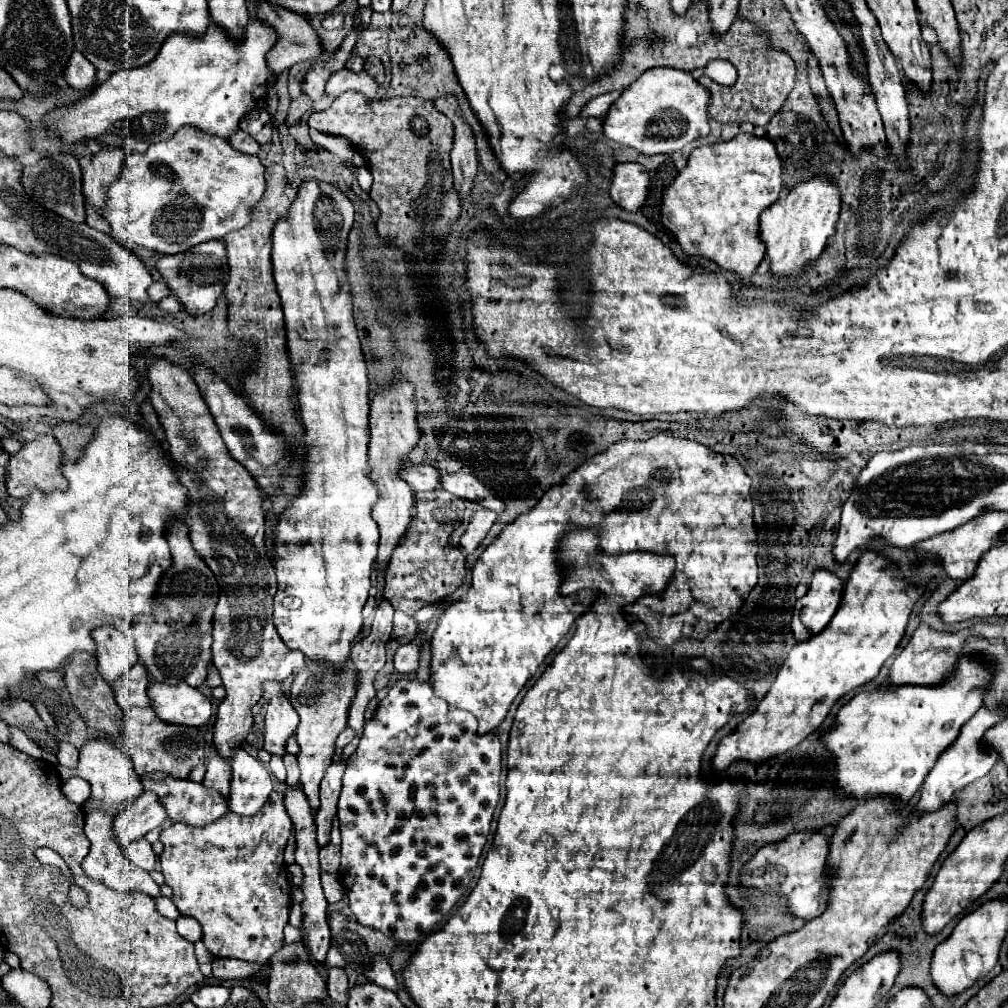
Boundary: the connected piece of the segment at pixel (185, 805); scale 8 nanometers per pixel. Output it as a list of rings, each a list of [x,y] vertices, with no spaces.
[[[157,771],[157,773],[143,775],[141,783],[143,783],[143,791],[153,791],[159,797],[159,801],[165,807],[167,817],[171,821],[183,821],[187,825],[201,827],[201,825],[213,823],[215,819],[219,819],[223,813],[229,811],[225,797],[217,789],[207,789],[207,787],[203,787],[203,783],[193,783],[191,779],[175,779],[167,773]]]

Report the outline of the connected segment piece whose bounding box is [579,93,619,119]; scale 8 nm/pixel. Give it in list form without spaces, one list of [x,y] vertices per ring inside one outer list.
[[[607,93],[607,95],[599,95],[591,101],[587,101],[587,105],[581,109],[579,117],[581,119],[587,119],[587,117],[597,117],[597,119],[603,119],[609,111],[609,105],[617,99],[619,95],[617,93]]]

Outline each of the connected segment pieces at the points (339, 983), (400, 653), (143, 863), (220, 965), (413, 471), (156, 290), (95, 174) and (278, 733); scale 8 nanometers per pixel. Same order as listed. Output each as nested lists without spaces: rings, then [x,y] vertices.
[[[329,969],[327,973],[327,993],[331,1001],[347,1001],[347,975],[343,969]]]
[[[413,641],[413,643],[407,643],[407,645],[401,645],[397,649],[397,653],[393,655],[393,663],[395,663],[395,669],[403,675],[411,675],[415,673],[417,669],[417,663],[419,663],[419,643]]]
[[[145,839],[135,841],[133,845],[129,845],[129,847],[125,849],[125,855],[129,857],[129,861],[131,861],[131,863],[135,863],[137,867],[143,867],[145,871],[155,869],[157,857],[155,857],[155,853],[153,853],[151,845],[149,845]]]
[[[215,959],[213,961],[213,977],[227,981],[227,979],[243,979],[255,971],[265,969],[267,965],[255,965],[247,961],[237,961],[237,959]]]
[[[407,465],[399,471],[399,477],[409,483],[413,491],[433,491],[439,489],[439,471],[431,465]]]
[[[155,281],[155,283],[149,287],[147,295],[149,295],[149,299],[151,299],[153,303],[159,303],[163,297],[167,297],[167,295],[171,295],[171,293],[169,293],[169,287],[167,287],[163,281]]]
[[[103,147],[101,153],[93,155],[91,163],[83,171],[83,195],[85,201],[101,213],[105,205],[105,193],[109,185],[117,179],[123,161],[125,161],[125,149],[113,149],[113,147]]]
[[[281,683],[265,685],[265,695],[269,703],[265,709],[265,727],[263,727],[263,749],[279,757],[287,751],[287,741],[295,735],[299,717],[285,695],[281,695]]]

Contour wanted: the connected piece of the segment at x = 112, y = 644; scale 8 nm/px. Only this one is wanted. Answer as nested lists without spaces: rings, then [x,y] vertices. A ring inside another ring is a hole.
[[[113,625],[95,627],[91,637],[95,641],[95,657],[99,663],[99,673],[109,685],[113,685],[117,677],[138,662],[133,643],[129,643],[123,631],[119,631],[117,627]]]

